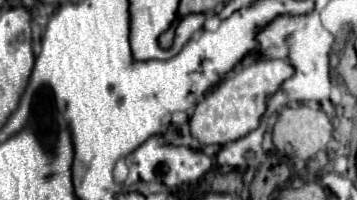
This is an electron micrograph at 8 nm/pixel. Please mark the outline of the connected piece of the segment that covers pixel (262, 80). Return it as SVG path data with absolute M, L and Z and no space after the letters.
M262 58L246 68L242 68L232 78L226 78L218 88L214 88L198 106L190 118L190 132L202 144L226 144L244 138L248 132L260 126L260 118L266 112L268 98L294 74L288 60L268 60Z

